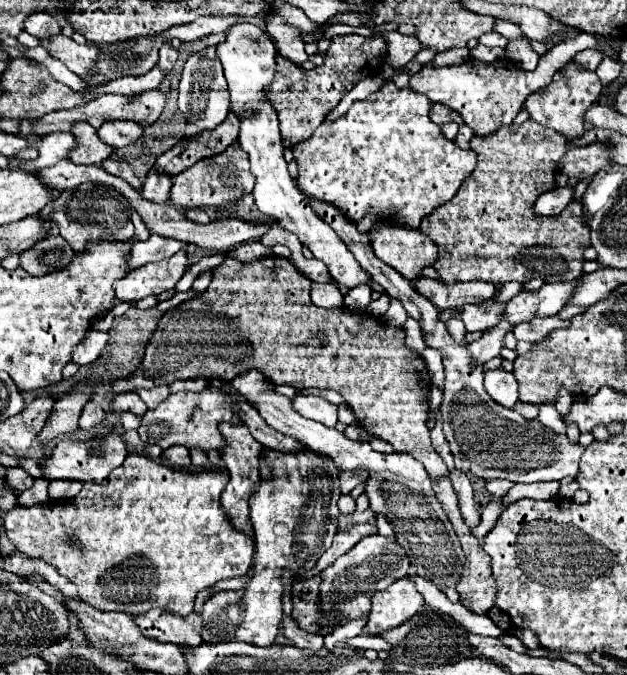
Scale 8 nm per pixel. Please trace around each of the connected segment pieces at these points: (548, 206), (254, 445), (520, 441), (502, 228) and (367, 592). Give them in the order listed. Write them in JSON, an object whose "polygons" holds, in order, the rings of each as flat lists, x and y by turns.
{"polygons":[[[563,186,551,192,545,192,537,202,535,202,535,212,541,216,557,216,575,196,575,188]],[[221,422,219,432,225,440,225,446,219,450,219,454,221,454,221,458,229,470,229,484,221,492,221,506,229,514,231,522,237,530,253,536,253,528,249,522,249,496,253,494,253,486,261,480,259,478,259,452,263,450,263,446,249,434,247,426,243,426,243,424]],[[309,198,313,210,321,214,321,218,343,238,349,250,355,254,357,262,371,274,371,278,383,286,383,290,391,296,401,300,405,312,421,324,425,334,425,344,429,348,441,350,443,364,445,364,445,390,443,390,443,432,447,442,451,444,453,456,467,460,469,472,483,480,505,478,511,482,545,482,545,480,563,480,563,478,577,478,579,474,579,460,585,452,583,446,573,444,567,440,565,434,557,434,543,426,539,420,527,420,515,410,505,410,497,406,493,398,483,388,483,366,473,364,473,356,467,352,465,346,459,346,451,334,447,332,445,324,439,320,439,310,427,298,421,298,413,284,397,274,391,266,377,260,373,248,369,246,369,236,359,234,355,224,349,222,335,206,327,206,321,200]],[[529,118,521,126,501,126,501,130,489,136,473,136,469,146,477,154,475,170,469,174,469,178,465,178,455,198,437,208,419,226,419,230,427,234,439,248,439,260,433,268,439,272,441,280,447,284,467,280,483,280,491,284,505,284,515,280,523,284,533,278,543,278,545,282,565,282,579,278,583,274,585,262,583,248,587,248,589,242,567,242,565,232,553,228,549,218,533,214,533,200,545,192,541,186,557,186,557,162,565,156,567,140,561,138,561,134,555,130,537,126,537,122]],[[381,534,377,536,367,536,363,538,357,546,353,546,353,550,349,550,347,554,343,554,341,558,337,558,337,562,333,562,333,566,329,566,327,570,321,572,321,606,325,612,343,612,345,614,345,622,359,618,361,614,369,612,371,606,371,596,381,590,387,588,389,584,393,584,399,578,405,578,409,570,409,556,401,552,401,546,397,544,397,540,389,540]]]}

